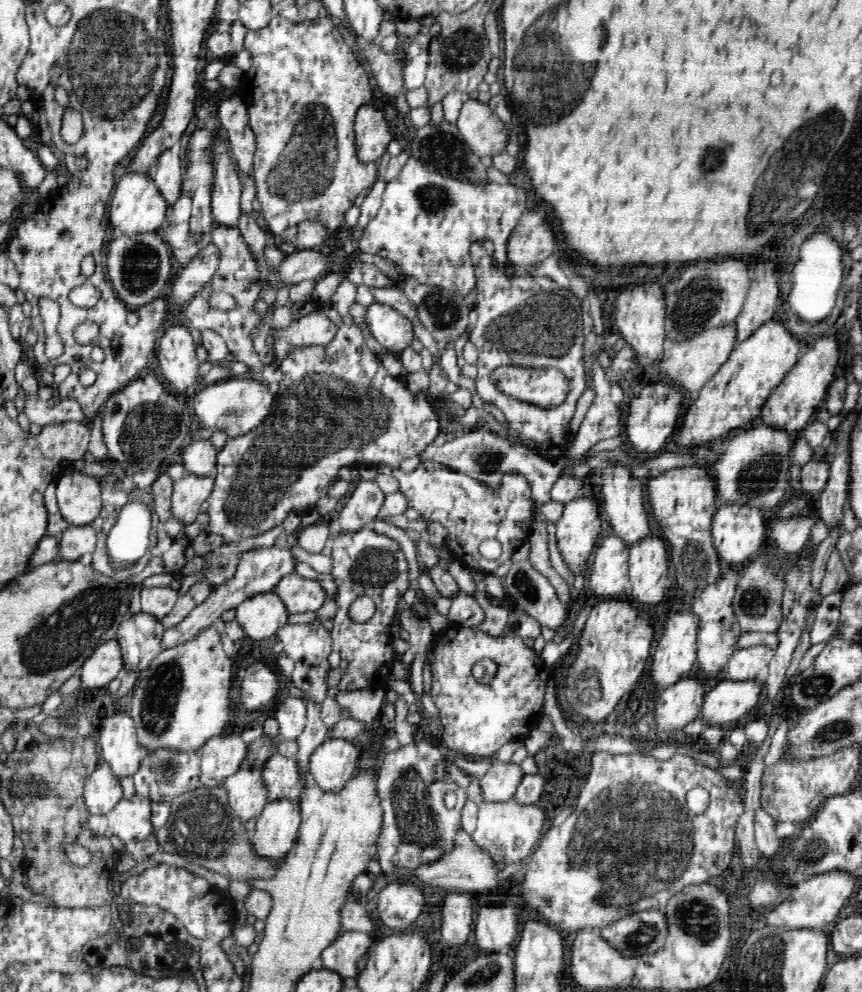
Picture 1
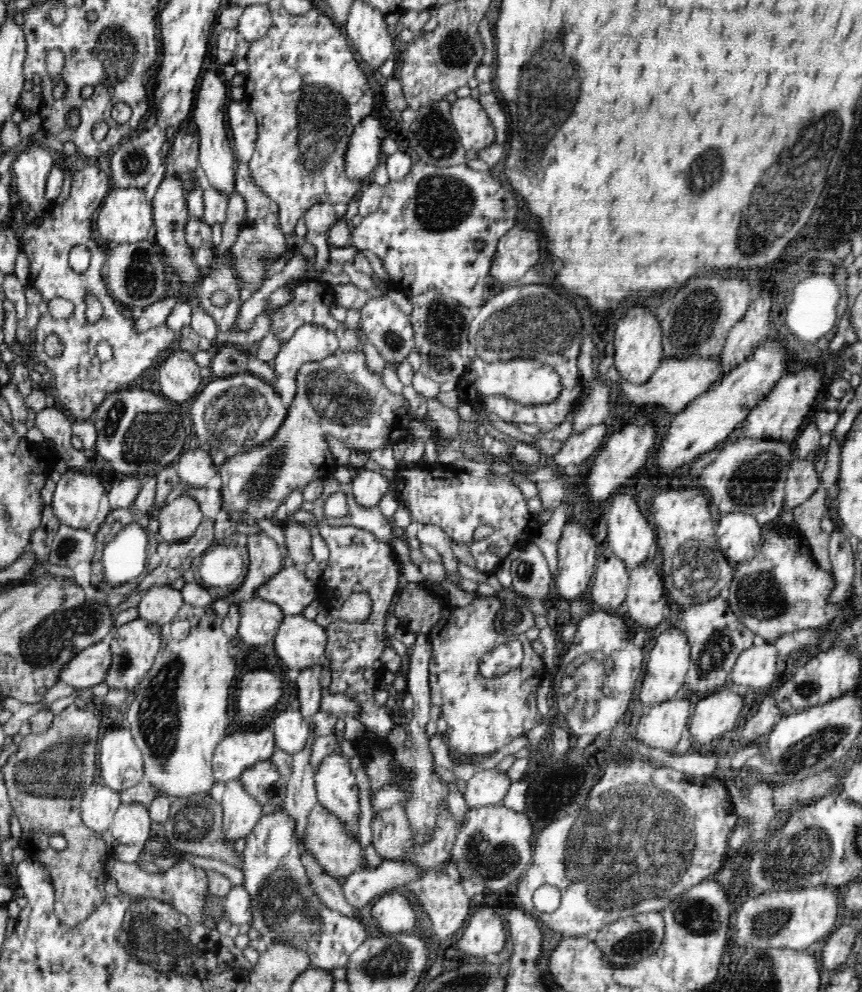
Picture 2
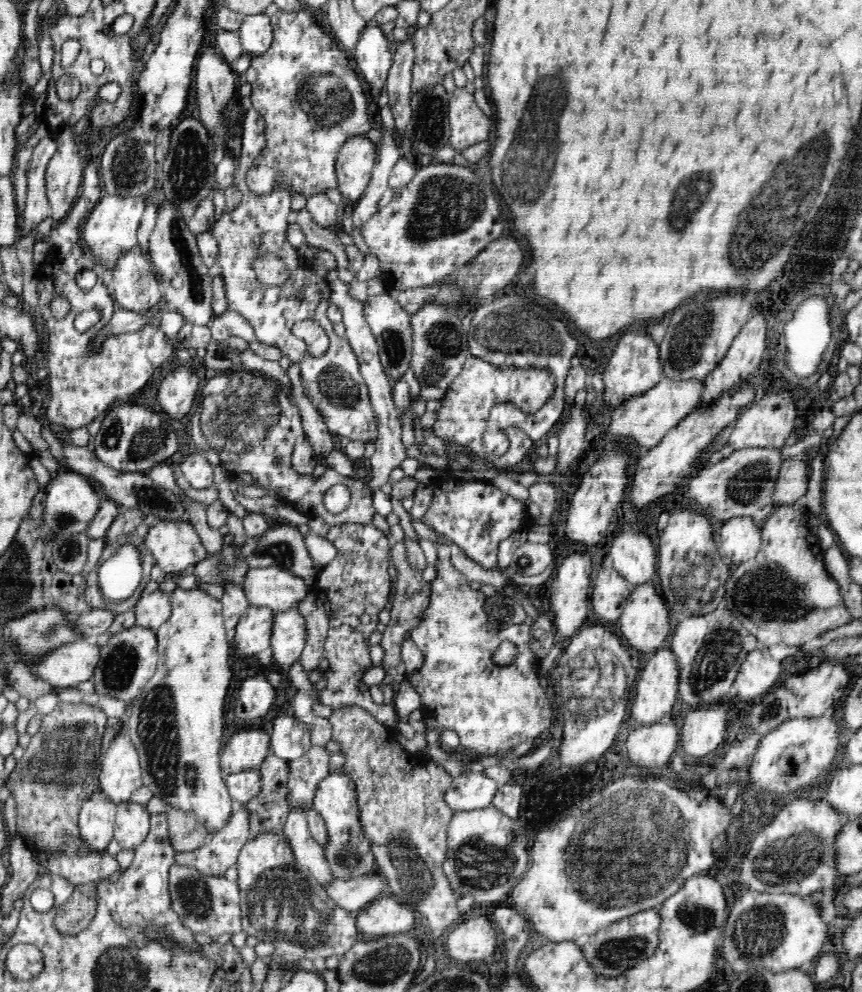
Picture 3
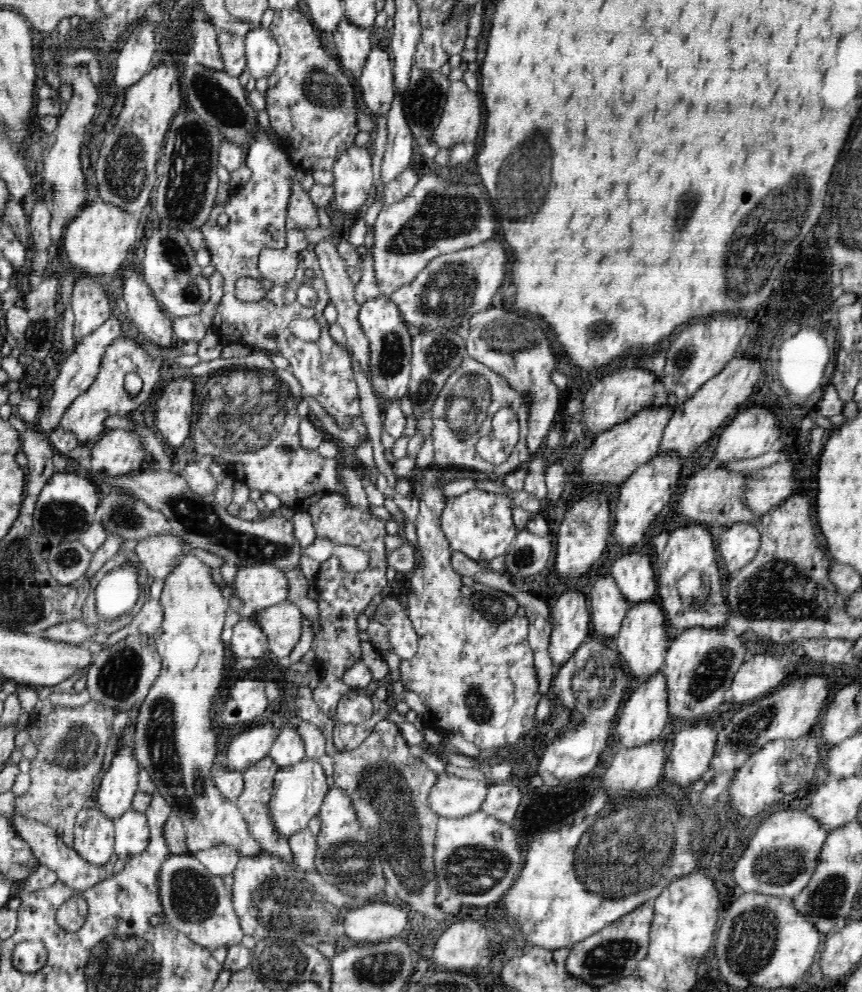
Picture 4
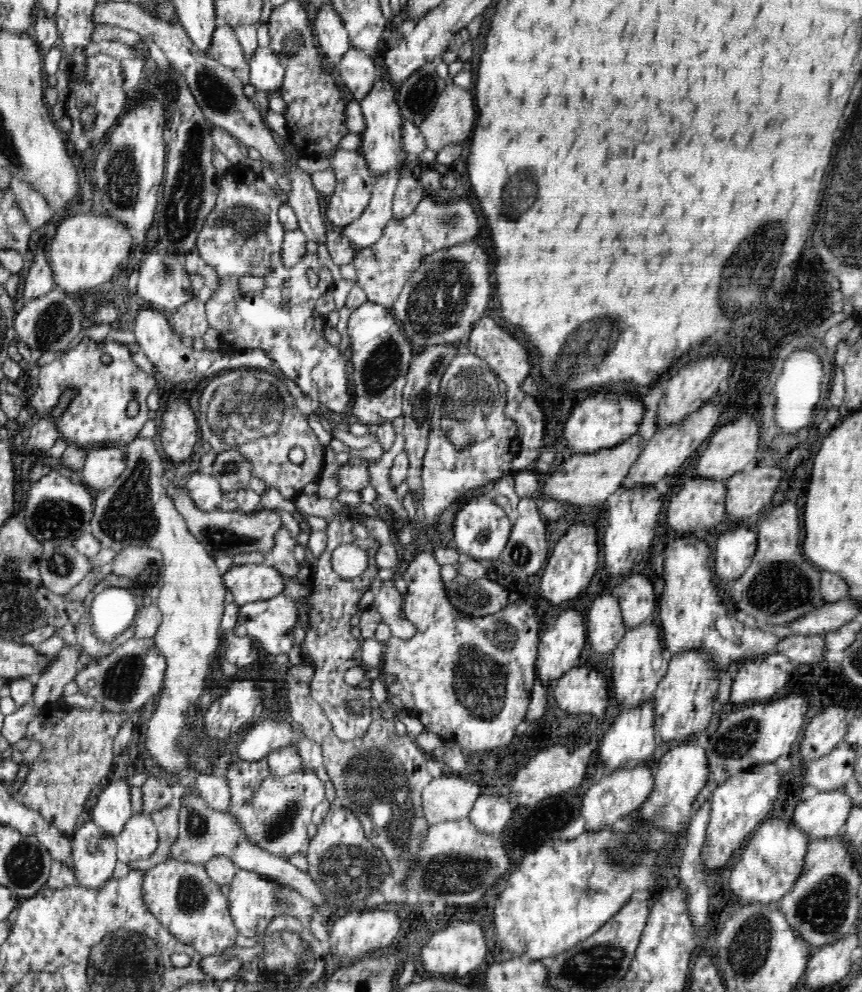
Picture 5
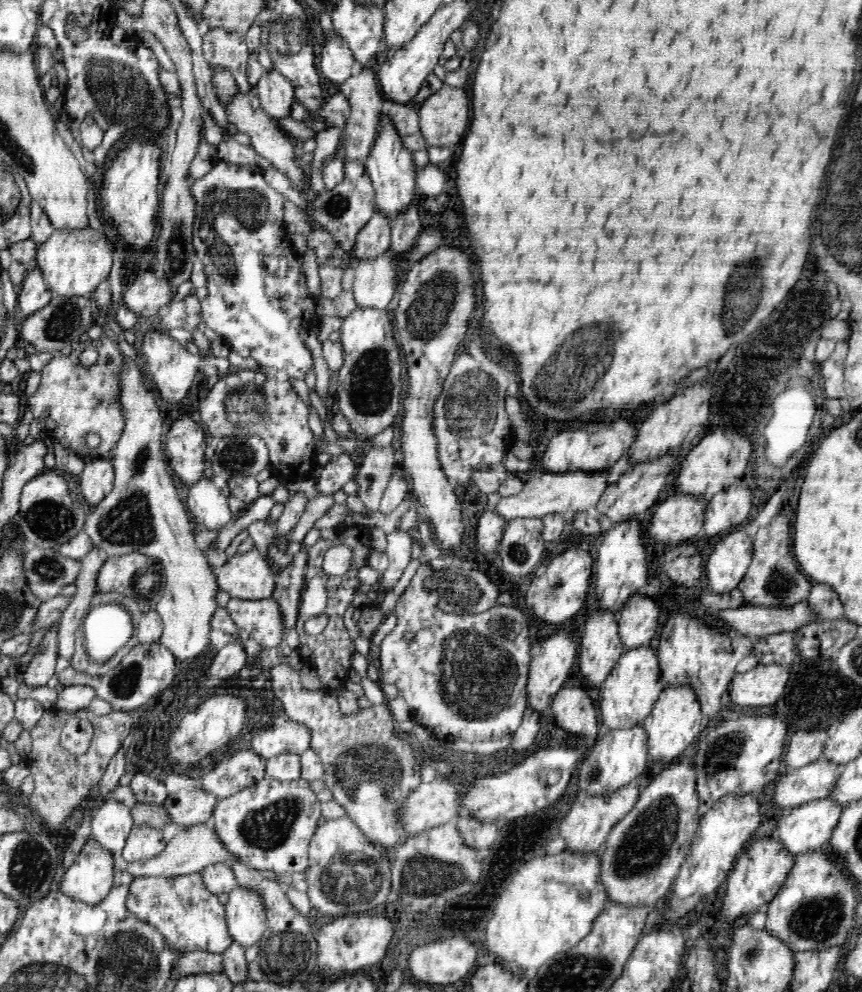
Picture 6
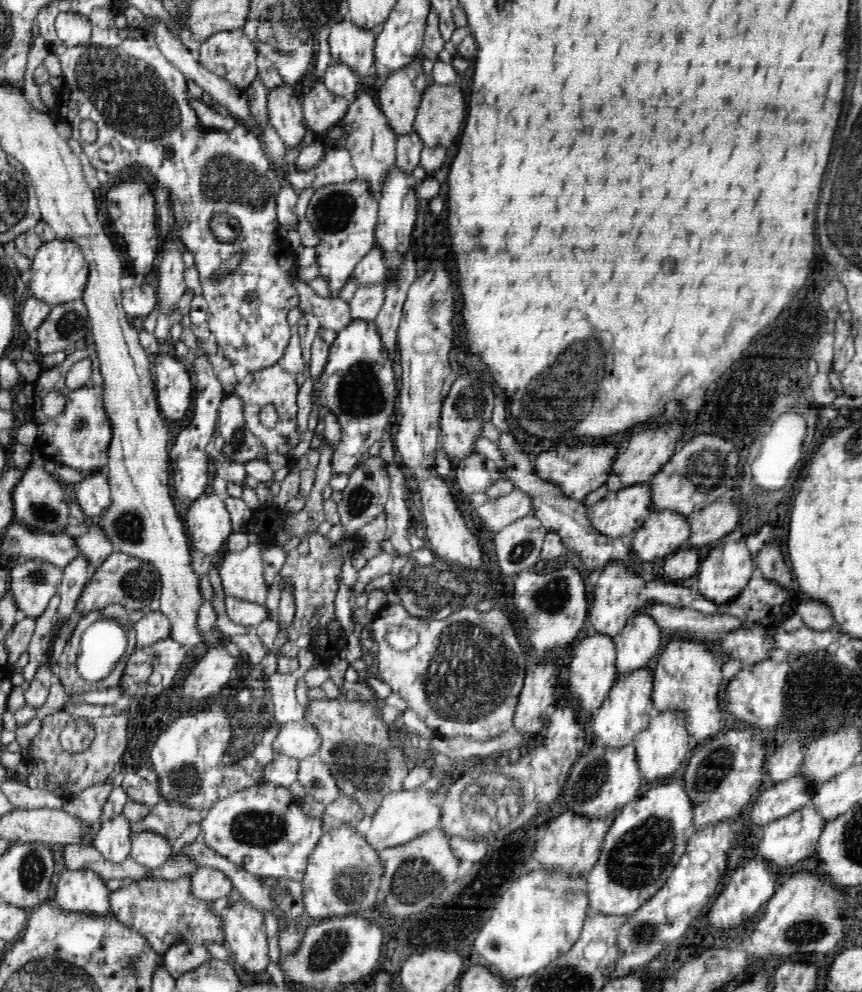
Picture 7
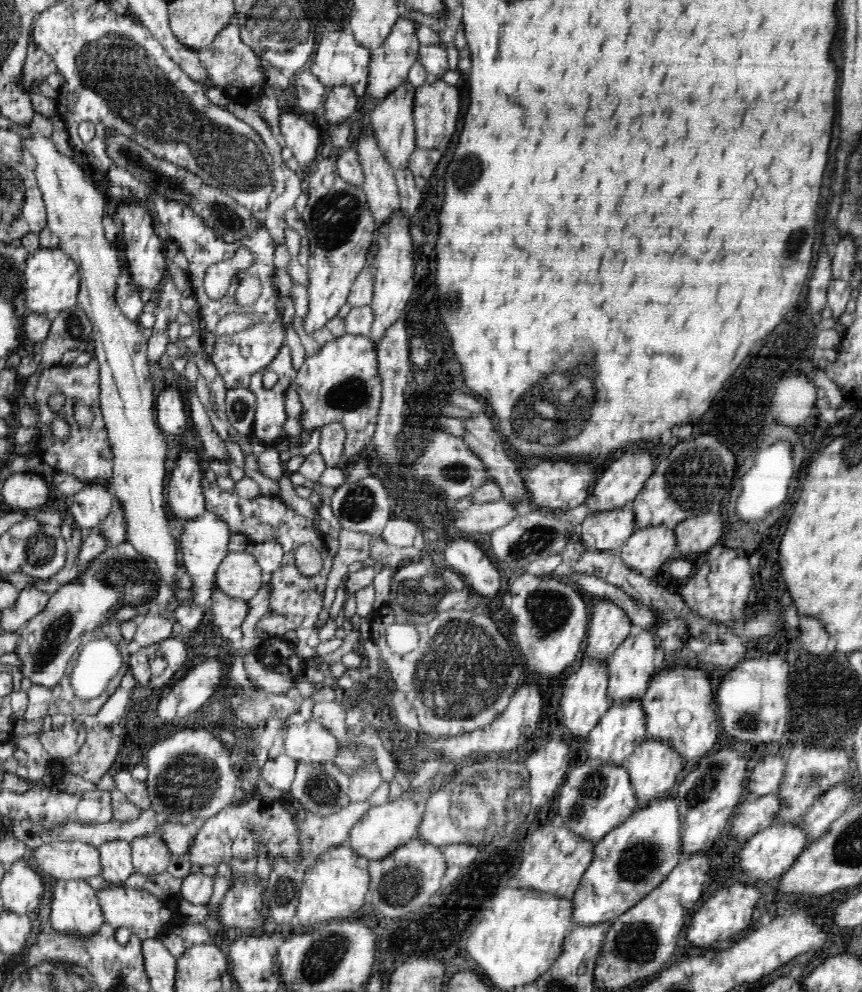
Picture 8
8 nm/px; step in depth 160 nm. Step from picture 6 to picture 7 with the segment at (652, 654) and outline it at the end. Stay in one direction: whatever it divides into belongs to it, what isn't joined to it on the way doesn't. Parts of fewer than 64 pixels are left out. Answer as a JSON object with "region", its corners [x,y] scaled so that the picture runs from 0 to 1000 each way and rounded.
{"region":[[[752,672],[724,683],[715,681],[705,703],[687,723],[687,736],[693,752],[718,755],[738,748],[740,740],[751,734],[760,719],[755,703],[756,685],[758,677]]]}

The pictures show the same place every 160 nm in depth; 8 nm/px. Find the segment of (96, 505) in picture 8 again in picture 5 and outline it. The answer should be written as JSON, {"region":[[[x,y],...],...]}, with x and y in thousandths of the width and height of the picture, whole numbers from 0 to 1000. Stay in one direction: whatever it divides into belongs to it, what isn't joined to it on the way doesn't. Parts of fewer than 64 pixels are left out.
{"region":[[[121,451],[116,454],[101,455],[93,481],[95,487],[110,497],[129,491],[144,472],[143,453]]]}

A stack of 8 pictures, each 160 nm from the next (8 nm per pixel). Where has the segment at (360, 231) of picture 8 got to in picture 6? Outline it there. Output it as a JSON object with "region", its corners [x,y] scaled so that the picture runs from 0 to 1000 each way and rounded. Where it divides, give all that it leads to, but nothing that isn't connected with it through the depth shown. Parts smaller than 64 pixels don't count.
{"region":[[[415,161],[399,162],[399,181],[393,186],[384,192],[374,192],[370,198],[362,205],[363,213],[360,213],[358,217],[364,226],[381,235],[387,238],[387,241],[392,243],[392,249],[400,252],[400,256],[408,260],[408,252],[412,247],[412,240],[415,233],[423,227],[423,224],[434,216],[437,212],[435,203],[435,191],[430,185],[427,173],[422,166],[422,163]]]}

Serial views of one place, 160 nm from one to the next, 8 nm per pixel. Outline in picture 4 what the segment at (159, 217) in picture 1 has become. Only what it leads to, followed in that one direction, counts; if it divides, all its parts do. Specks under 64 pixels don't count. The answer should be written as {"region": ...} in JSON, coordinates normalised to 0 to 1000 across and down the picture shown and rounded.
{"region":[[[108,204],[96,208],[86,222],[80,223],[74,234],[72,248],[77,252],[79,264],[86,268],[86,272],[102,274],[104,278],[131,277],[132,274],[142,272],[151,261],[158,244],[159,228],[160,217],[146,215],[124,204]]]}

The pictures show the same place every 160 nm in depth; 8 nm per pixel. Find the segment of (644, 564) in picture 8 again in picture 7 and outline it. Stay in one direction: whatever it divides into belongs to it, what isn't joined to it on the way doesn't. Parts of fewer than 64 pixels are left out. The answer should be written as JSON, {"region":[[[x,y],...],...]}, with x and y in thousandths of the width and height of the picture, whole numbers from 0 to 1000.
{"region":[[[775,514],[758,515],[745,531],[738,535],[734,547],[738,565],[756,568],[761,563],[788,556],[789,550],[798,546],[800,531],[797,520],[790,521]]]}

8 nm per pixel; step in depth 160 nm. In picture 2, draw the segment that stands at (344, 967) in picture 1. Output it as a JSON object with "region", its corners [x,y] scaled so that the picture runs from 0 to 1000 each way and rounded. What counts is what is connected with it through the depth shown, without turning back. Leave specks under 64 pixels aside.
{"region":[[[331,817],[304,822],[292,839],[284,843],[280,876],[283,880],[281,892],[288,898],[290,932],[299,938],[300,944],[309,951],[326,950],[354,960],[354,964],[358,966],[358,974],[382,979],[400,975],[406,963],[427,946],[425,935],[412,923],[405,924],[403,921],[390,919],[375,910],[375,906],[362,894],[346,855],[343,828]]]}

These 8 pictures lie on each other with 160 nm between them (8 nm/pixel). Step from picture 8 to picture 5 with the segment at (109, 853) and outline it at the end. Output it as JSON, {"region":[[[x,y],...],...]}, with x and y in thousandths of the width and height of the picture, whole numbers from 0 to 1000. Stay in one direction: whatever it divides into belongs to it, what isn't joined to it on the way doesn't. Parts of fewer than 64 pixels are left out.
{"region":[[[130,786],[114,799],[107,827],[131,845],[155,822],[151,806],[151,790],[146,786]]]}

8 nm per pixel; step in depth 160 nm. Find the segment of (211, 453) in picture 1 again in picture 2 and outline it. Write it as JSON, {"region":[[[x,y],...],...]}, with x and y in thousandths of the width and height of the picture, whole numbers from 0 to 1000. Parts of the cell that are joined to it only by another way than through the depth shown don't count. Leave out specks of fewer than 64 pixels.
{"region":[[[237,451],[220,453],[208,459],[206,466],[201,469],[213,487],[234,492],[253,478],[252,471]]]}

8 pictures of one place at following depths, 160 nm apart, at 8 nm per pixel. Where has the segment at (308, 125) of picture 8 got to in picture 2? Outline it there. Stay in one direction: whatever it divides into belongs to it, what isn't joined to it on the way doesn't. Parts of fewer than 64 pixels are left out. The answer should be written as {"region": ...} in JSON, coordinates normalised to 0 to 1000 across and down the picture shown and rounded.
{"region":[[[310,4],[284,6],[277,18],[276,33],[289,43],[295,42],[311,34],[316,21],[317,18]]]}

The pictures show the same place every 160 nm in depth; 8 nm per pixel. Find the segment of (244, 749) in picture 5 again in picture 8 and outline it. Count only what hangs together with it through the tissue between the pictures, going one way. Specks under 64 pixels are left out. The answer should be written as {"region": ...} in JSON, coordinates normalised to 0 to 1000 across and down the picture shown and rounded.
{"region":[[[367,726],[334,734],[328,757],[346,769],[384,770],[393,760],[393,746]]]}

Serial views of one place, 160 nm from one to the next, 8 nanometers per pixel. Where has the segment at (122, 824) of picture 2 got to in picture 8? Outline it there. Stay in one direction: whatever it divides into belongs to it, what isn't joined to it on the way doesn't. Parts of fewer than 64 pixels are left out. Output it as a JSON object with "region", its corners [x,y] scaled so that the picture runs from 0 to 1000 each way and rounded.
{"region":[[[186,841],[154,845],[150,850],[154,875],[158,879],[177,882],[194,877],[198,859]]]}

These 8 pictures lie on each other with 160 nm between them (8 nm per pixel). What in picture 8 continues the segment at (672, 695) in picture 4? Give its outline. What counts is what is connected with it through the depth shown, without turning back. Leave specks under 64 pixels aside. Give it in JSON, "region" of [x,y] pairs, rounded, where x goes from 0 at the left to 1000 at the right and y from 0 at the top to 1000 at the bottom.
{"region":[[[745,746],[735,758],[727,764],[726,776],[733,785],[734,798],[738,799],[738,811],[740,815],[749,816],[756,807],[766,806],[766,802],[774,800],[784,790],[785,783],[794,780],[792,768],[789,766],[789,759],[781,758],[774,750],[767,750],[762,746],[751,748]]]}

